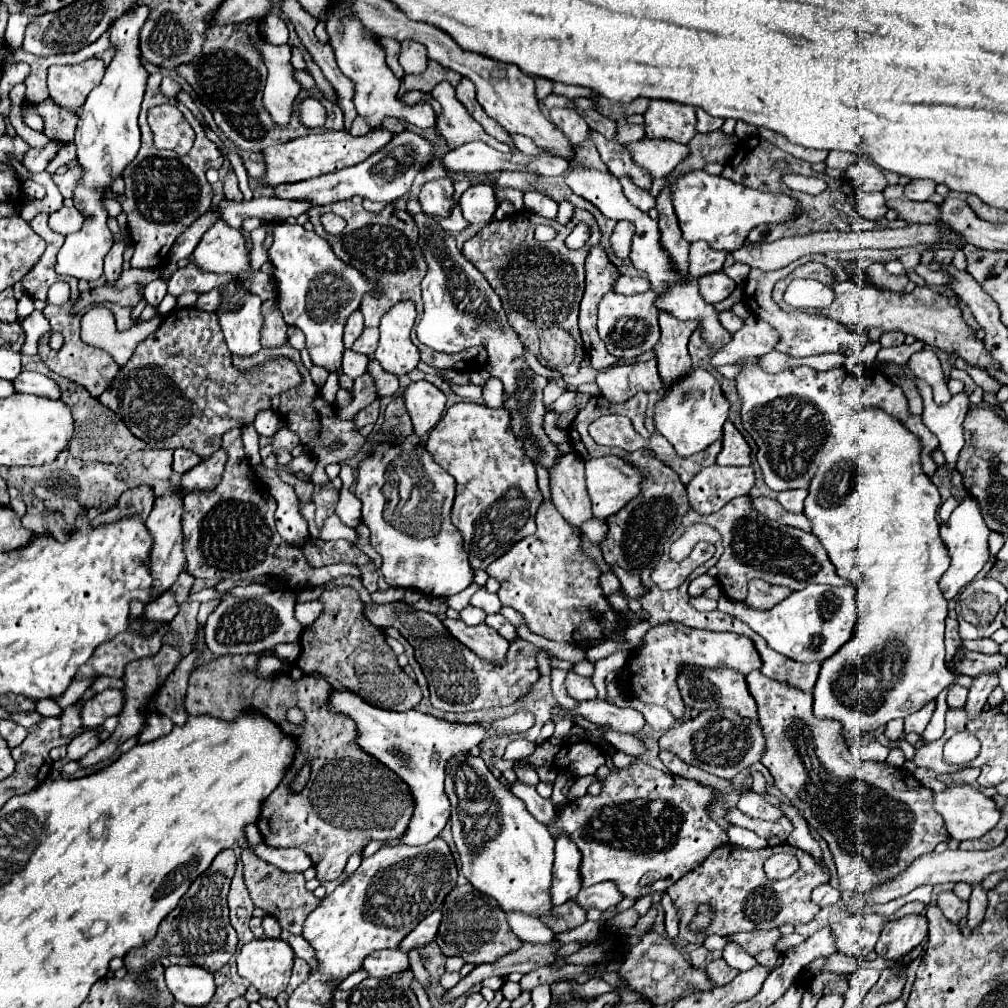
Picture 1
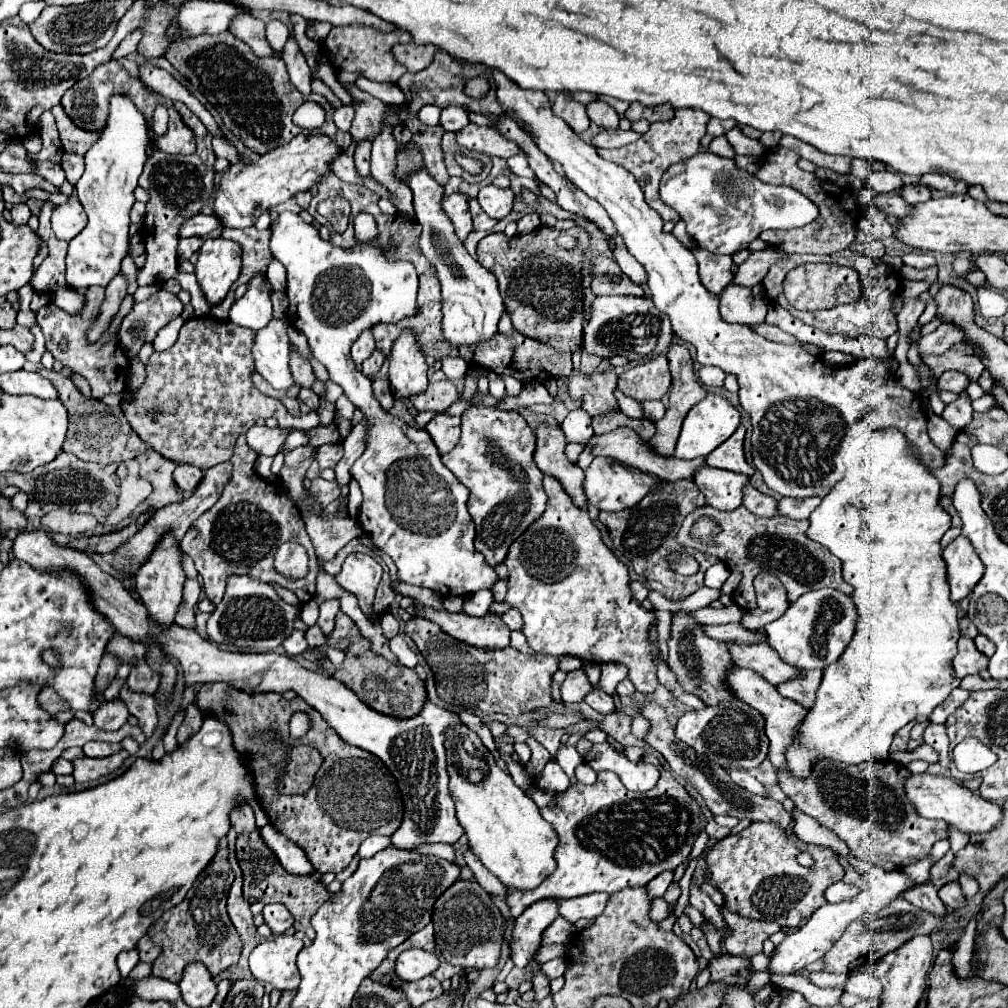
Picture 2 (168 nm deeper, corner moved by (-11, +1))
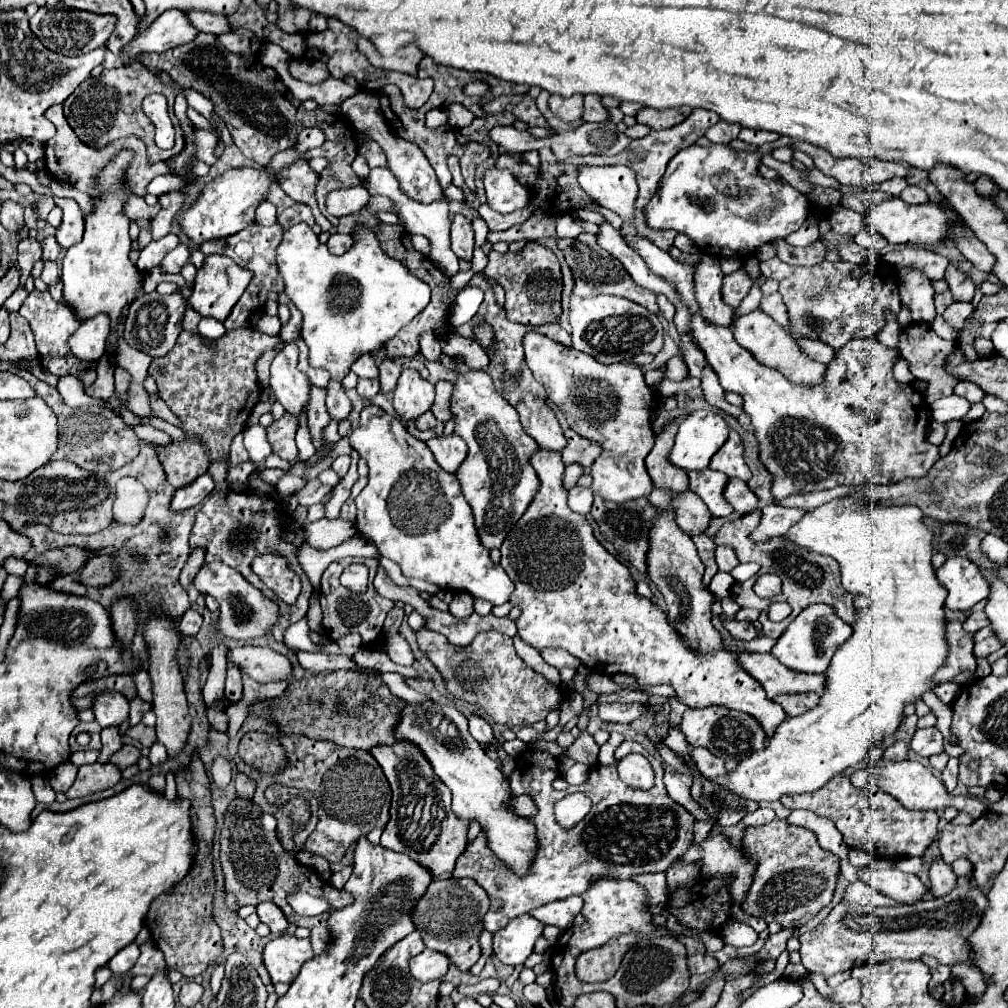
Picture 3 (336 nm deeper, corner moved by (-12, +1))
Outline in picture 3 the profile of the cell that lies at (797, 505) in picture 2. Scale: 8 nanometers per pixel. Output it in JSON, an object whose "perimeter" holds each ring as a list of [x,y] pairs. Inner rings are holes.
{"perimeter":[[[781,505],[763,507],[761,525],[751,533],[751,539],[765,541],[775,535],[785,535],[785,531],[789,531],[789,527],[793,527],[793,523],[797,523],[797,519],[801,519],[801,515],[805,513],[807,511],[801,511],[799,507],[781,507]]]}

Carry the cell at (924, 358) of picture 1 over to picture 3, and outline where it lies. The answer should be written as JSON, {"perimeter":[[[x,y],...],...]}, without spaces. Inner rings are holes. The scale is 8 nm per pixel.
{"perimeter":[[[959,381],[955,387],[955,393],[969,399],[971,403],[979,403],[983,399],[983,389],[977,387],[975,383],[969,383],[969,381]]]}

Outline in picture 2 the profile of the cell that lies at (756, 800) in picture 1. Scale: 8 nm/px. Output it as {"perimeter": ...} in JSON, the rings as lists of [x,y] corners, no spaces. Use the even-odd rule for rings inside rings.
{"perimeter":[[[728,769],[728,775],[730,775],[730,779],[736,785],[744,787],[746,791],[752,791],[756,795],[768,795],[766,789],[764,789],[764,785],[760,781],[756,781],[748,771],[744,771],[744,769]]]}

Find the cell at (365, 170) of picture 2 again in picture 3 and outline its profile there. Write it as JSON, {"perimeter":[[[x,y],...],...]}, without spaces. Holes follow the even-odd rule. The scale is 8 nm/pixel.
{"perimeter":[[[359,183],[359,185],[353,185],[349,189],[337,189],[337,191],[329,193],[327,211],[331,215],[343,217],[343,215],[357,213],[367,201],[369,201],[369,193],[363,187],[363,183]]]}

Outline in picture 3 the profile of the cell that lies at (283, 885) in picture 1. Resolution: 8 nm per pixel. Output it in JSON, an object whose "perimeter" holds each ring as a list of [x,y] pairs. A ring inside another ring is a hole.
{"perimeter":[[[237,797],[229,805],[229,811],[225,815],[225,827],[221,831],[221,863],[223,863],[223,871],[225,871],[227,891],[233,891],[233,895],[237,895],[237,903],[241,903],[241,907],[259,905],[263,901],[271,901],[271,903],[279,905],[289,923],[303,925],[311,931],[313,951],[315,951],[315,955],[321,955],[321,951],[325,951],[327,941],[329,941],[329,931],[325,925],[329,911],[321,913],[317,917],[303,917],[291,909],[291,905],[287,903],[287,897],[291,893],[303,891],[303,893],[327,899],[331,909],[341,909],[341,907],[351,905],[353,897],[347,891],[335,889],[313,867],[301,865],[295,859],[297,851],[285,851],[281,847],[281,843],[277,841],[275,833],[269,833],[261,827],[259,815],[261,815],[261,809],[253,801]]]}

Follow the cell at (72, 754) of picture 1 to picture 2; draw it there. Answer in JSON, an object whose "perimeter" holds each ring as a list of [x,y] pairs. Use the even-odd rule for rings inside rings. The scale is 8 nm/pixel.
{"perimeter":[[[92,741],[84,745],[84,755],[92,757],[92,759],[100,759],[100,757],[110,757],[118,751],[122,751],[122,743],[100,743],[100,741]]]}

